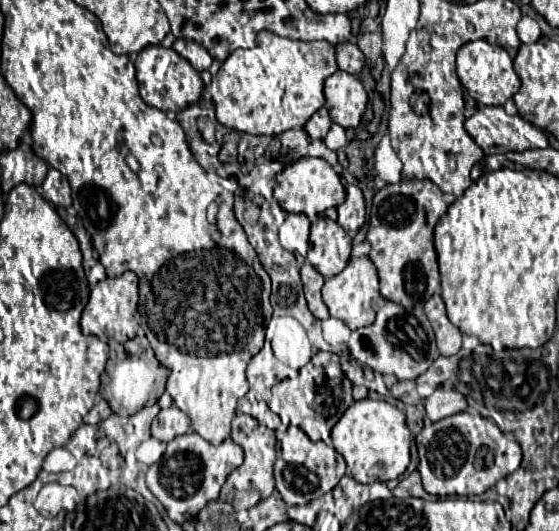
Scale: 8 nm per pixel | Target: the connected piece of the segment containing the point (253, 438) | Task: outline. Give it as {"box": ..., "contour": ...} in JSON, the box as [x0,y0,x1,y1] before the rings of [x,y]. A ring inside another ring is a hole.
{"box":[220,413,276,511],"contour":[[[238,413],[232,421],[232,435],[230,437],[244,449],[244,463],[228,475],[226,483],[222,485],[220,499],[226,501],[226,503],[232,503],[232,507],[236,511],[250,509],[258,501],[270,497],[272,491],[274,491],[272,465],[274,465],[274,459],[276,459],[276,435],[272,429],[260,425],[254,417]]]}

